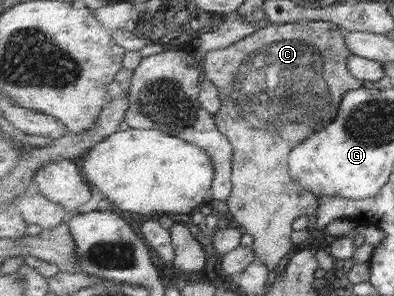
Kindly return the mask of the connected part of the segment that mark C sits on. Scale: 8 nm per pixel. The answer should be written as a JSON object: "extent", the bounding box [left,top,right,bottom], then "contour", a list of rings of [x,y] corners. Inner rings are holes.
{"extent":[201,21,363,271],"contour":[[[326,21],[264,24],[245,39],[225,49],[207,52],[201,59],[205,77],[221,89],[222,109],[217,115],[216,123],[235,149],[234,188],[226,201],[229,207],[228,217],[240,224],[246,233],[255,237],[253,249],[257,260],[265,262],[270,271],[281,263],[281,259],[293,247],[293,223],[301,215],[317,214],[320,207],[318,197],[310,191],[303,191],[291,177],[292,149],[298,146],[301,139],[333,123],[341,108],[343,97],[348,92],[363,87],[363,81],[351,73],[348,65],[354,53],[347,45],[346,36],[347,33],[342,28]]]}

